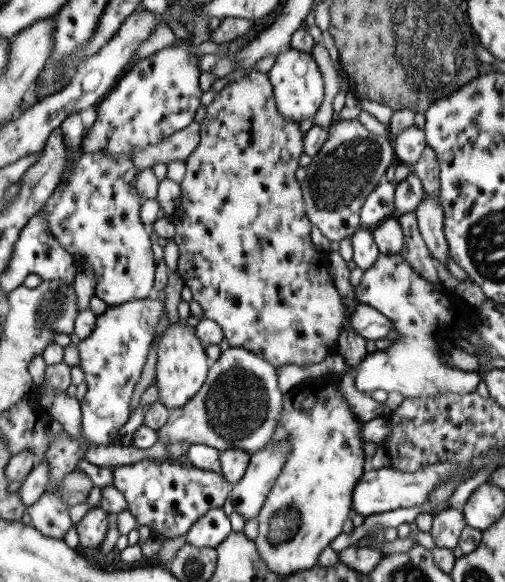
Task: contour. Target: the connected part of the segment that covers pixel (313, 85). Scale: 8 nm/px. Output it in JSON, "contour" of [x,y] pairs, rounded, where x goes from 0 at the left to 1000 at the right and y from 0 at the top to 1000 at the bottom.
{"contour":[[[564,82],[547,95],[547,103],[531,124],[531,139],[539,151],[541,172],[550,192],[564,203],[588,210],[614,203],[618,206],[630,182],[640,172],[640,136],[634,122],[610,91],[576,82]]]}

